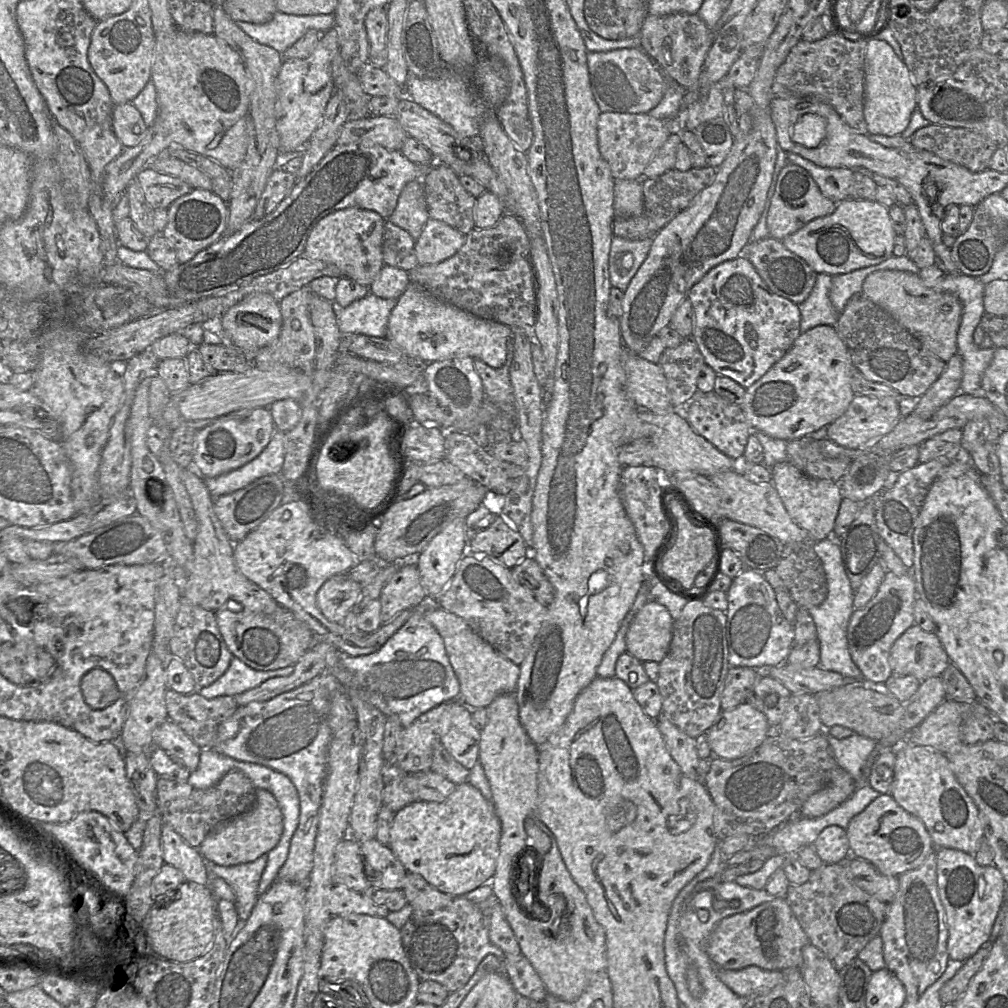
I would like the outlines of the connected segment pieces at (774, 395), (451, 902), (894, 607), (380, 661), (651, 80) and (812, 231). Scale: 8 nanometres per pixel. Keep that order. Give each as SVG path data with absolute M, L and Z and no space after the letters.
M816 326L801 333L787 353L764 376L746 389L740 406L752 432L763 432L770 437L786 441L798 440L829 426L845 413L855 396L851 387L855 370L848 349L835 326Z
M407 873L402 891L408 904L412 907L408 921L400 929L402 944L420 981L432 980L438 982L451 993L462 988L469 981L487 955L494 954L503 965L504 952L492 944L489 939L490 918L481 913L477 904L464 896L453 896L440 892L422 876L414 873Z
M887 571L875 596L862 609L855 609L850 617L847 640L851 658L864 679L884 684L892 675L889 655L894 642L914 621L914 602L917 598L915 581L910 573L897 575Z
M426 598L413 610L408 620L376 652L361 656L342 656L342 664L353 674L355 693L365 702L379 709L386 717L396 715L403 728L438 705L456 700L460 684L450 664L444 641L438 631L425 619L424 607L436 604L436 599Z
M640 47L588 52L587 65L594 98L601 112L648 113L662 100L667 77Z
M847 198L837 204L832 214L810 221L781 242L817 274L836 276L882 263L892 256L895 237L886 206L876 200Z

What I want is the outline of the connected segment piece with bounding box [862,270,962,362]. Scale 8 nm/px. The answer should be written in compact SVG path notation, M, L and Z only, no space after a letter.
M878 270L869 274L863 282L862 293L939 359L948 362L957 353L957 331L962 315L962 304L957 296L926 286L918 274L899 270Z

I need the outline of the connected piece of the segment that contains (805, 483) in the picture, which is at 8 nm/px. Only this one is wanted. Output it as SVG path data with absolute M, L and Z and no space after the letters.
M788 460L777 463L770 471L772 484L791 519L806 530L814 542L834 535L834 524L843 499L839 483L809 477Z

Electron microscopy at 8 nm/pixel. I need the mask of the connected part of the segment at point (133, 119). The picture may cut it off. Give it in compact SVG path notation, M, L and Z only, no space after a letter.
M131 103L114 105L113 131L124 148L137 145L146 133L147 126L137 108Z

